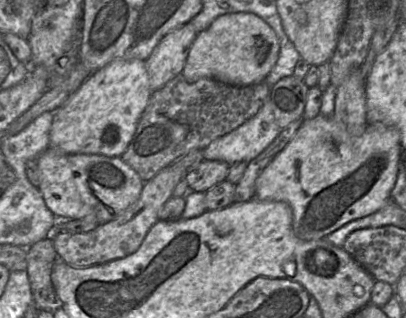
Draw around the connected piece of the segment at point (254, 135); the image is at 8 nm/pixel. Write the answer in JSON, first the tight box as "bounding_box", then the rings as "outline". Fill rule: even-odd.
{"bounding_box":[203,97,280,165],"outline":[[[268,97],[256,115],[214,139],[203,150],[203,159],[225,161],[230,165],[239,161],[249,162],[264,151],[280,131]]]}

